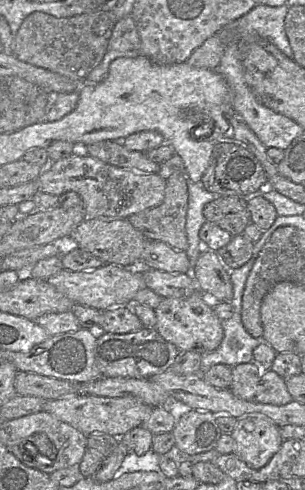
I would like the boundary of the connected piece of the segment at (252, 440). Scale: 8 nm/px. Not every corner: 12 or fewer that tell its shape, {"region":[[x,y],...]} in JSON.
{"region":[[262,414],[238,418],[234,453],[253,469],[283,443]]}

